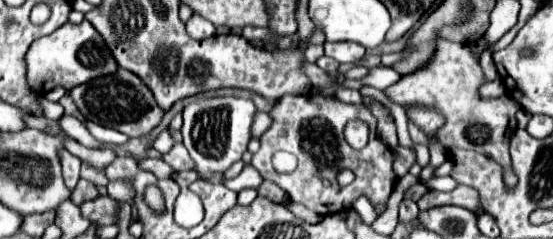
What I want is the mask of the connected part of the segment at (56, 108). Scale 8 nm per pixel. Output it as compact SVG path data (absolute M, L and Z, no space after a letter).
M42 99L42 107L44 107L44 117L48 117L48 119L58 121L64 115L64 109L60 103L52 103L52 101Z

